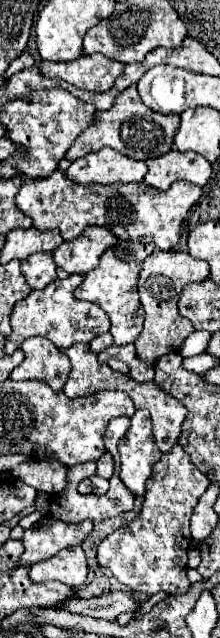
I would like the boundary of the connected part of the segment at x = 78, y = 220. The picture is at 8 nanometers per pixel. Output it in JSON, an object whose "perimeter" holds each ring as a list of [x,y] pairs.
{"perimeter":[[[54,170],[48,178],[22,176],[22,186],[16,196],[18,208],[34,220],[38,230],[58,228],[64,240],[72,240],[88,226],[102,226],[122,240],[152,242],[160,250],[170,250],[180,240],[180,226],[188,210],[202,196],[202,188],[176,182],[166,192],[148,186],[146,182],[130,184],[76,184],[66,178],[64,170]]]}

